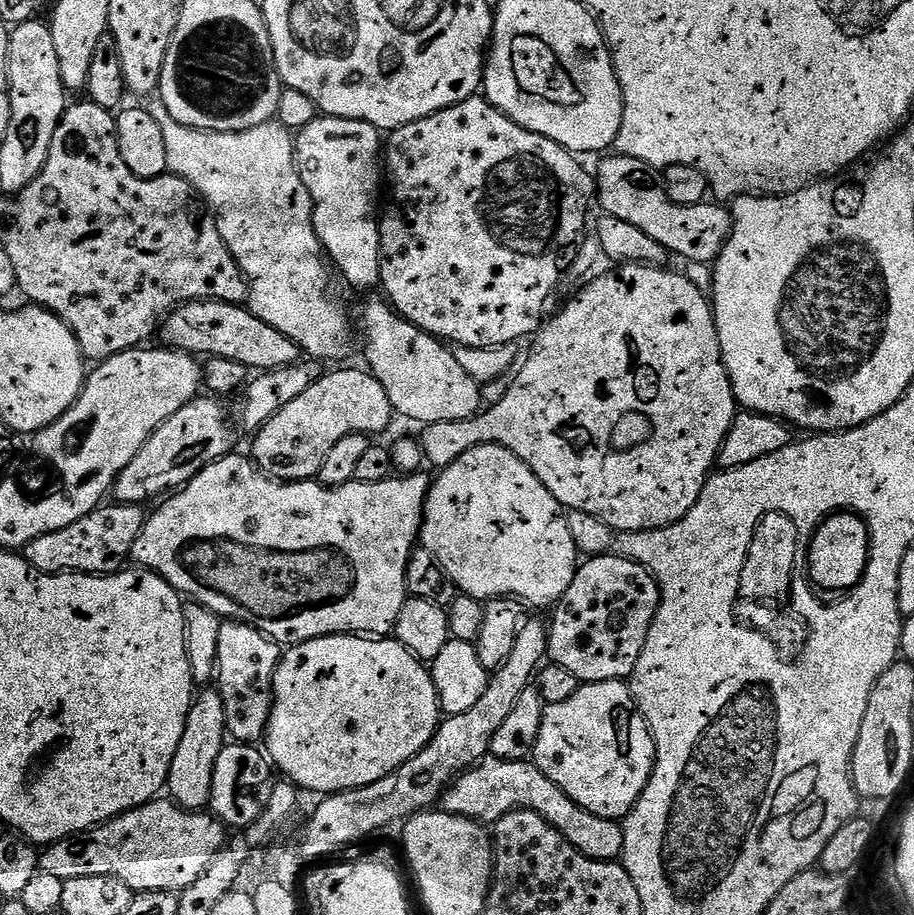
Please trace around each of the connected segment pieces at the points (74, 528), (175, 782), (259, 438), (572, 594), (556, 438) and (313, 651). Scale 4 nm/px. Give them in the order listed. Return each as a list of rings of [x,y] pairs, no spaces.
[[[105,503],[86,514],[86,518],[78,518],[78,522],[70,522],[70,526],[62,530],[54,530],[50,534],[42,534],[42,538],[34,538],[34,542],[30,542],[22,550],[22,555],[35,571],[51,576],[60,572],[106,576],[121,571],[132,555],[132,547],[138,534],[144,529],[144,511],[138,504]]]
[[[212,686],[197,691],[192,701],[190,714],[186,718],[186,730],[182,730],[182,742],[178,742],[178,754],[174,754],[174,762],[170,762],[170,774],[166,785],[167,795],[180,807],[187,808],[190,812],[199,812],[211,805],[214,766],[218,766],[218,754],[222,754],[227,736],[226,709],[222,706],[219,691]]]
[[[344,368],[341,372],[321,375],[310,390],[298,394],[294,402],[286,402],[266,426],[255,433],[251,455],[257,465],[269,476],[291,482],[319,477],[326,454],[341,438],[355,432],[373,434],[384,432],[394,420],[392,403],[371,371],[360,368]]]
[[[605,554],[585,559],[570,582],[570,590],[551,613],[552,624],[548,628],[548,656],[551,663],[562,666],[574,674],[574,678],[586,684],[610,682],[611,680],[627,681],[638,658],[646,646],[650,626],[656,617],[660,605],[660,588],[648,569],[635,560],[628,560],[619,554]]]
[[[622,264],[615,270],[617,272],[608,272],[605,276],[597,275],[589,279],[575,293],[577,296],[552,321],[549,319],[540,331],[535,333],[531,341],[532,349],[529,350],[528,357],[525,360],[523,357],[522,363],[515,369],[508,393],[489,412],[481,411],[478,418],[460,422],[434,422],[421,431],[424,433],[419,433],[418,439],[424,451],[425,461],[429,465],[433,464],[433,469],[439,470],[450,466],[450,462],[466,454],[466,450],[474,450],[474,446],[500,444],[518,458],[522,458],[522,462],[526,462],[526,466],[534,470],[542,486],[546,486],[546,490],[550,490],[550,494],[554,494],[556,501],[565,509],[582,514],[594,514],[594,518],[602,518],[602,522],[609,524],[617,533],[645,532],[677,524],[696,505],[704,492],[710,473],[717,467],[720,447],[728,436],[738,411],[736,395],[718,342],[716,317],[709,297],[705,293],[704,296],[700,293],[699,286],[676,272],[667,272],[667,267]]]
[[[345,634],[342,636],[323,636],[308,640],[304,644],[291,645],[281,655],[280,664],[274,674],[274,686],[272,687],[272,713],[266,733],[266,755],[274,765],[275,771],[280,772],[285,781],[296,785],[297,789],[308,792],[320,792],[319,794],[335,794],[338,792],[350,792],[353,788],[365,788],[382,778],[386,778],[394,770],[398,770],[410,758],[414,758],[428,745],[430,738],[434,738],[436,729],[440,727],[442,713],[436,687],[432,681],[432,673],[413,654],[402,646],[395,638],[369,638],[359,634]]]

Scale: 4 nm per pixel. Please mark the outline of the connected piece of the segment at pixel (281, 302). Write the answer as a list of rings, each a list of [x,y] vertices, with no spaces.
[[[158,98],[149,99],[146,107],[150,118],[154,118],[162,129],[168,172],[192,184],[192,189],[215,216],[222,242],[226,242],[236,265],[244,271],[248,279],[246,306],[249,310],[262,318],[266,326],[274,326],[278,334],[286,334],[286,338],[299,346],[305,357],[316,362],[342,359],[352,348],[352,320],[343,302],[332,293],[333,273],[314,230],[312,199],[296,169],[293,133],[279,122],[269,122],[241,132],[207,132],[182,126],[182,122],[178,122],[178,118],[174,118]]]

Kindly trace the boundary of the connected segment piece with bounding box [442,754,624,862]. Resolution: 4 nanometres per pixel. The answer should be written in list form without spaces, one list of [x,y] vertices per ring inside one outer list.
[[[491,754],[485,756],[473,768],[452,781],[443,794],[442,808],[451,816],[479,820],[485,826],[494,826],[508,812],[529,808],[542,814],[542,818],[546,818],[546,822],[550,822],[550,826],[554,826],[554,830],[558,830],[558,834],[562,834],[562,838],[566,838],[566,842],[570,842],[570,846],[577,848],[586,858],[616,862],[624,855],[624,829],[617,821],[598,818],[598,814],[590,814],[590,810],[578,806],[578,802],[574,802],[563,790],[554,786],[554,782],[550,782],[550,778],[546,778],[546,774],[542,774],[542,770],[528,760],[503,760]]]

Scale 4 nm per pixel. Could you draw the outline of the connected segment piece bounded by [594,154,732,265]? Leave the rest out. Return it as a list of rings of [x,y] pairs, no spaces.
[[[608,154],[601,160],[604,161],[594,168],[594,192],[598,200],[600,196],[600,204],[607,215],[622,218],[622,222],[630,222],[630,226],[638,226],[638,230],[650,234],[650,238],[654,238],[654,242],[661,244],[673,257],[681,256],[684,260],[708,265],[720,257],[724,243],[728,241],[728,235],[732,232],[732,214],[727,207],[716,202],[705,202],[694,206],[682,206],[674,202],[670,194],[666,194],[657,169],[651,168],[638,158]]]

